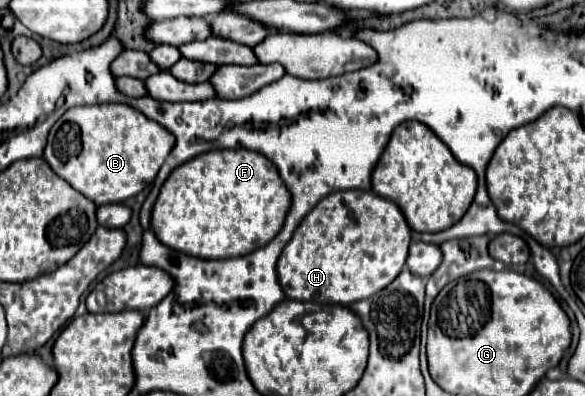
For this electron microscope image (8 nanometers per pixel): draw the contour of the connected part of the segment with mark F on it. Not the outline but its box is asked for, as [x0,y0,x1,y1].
[152,151,290,259]

